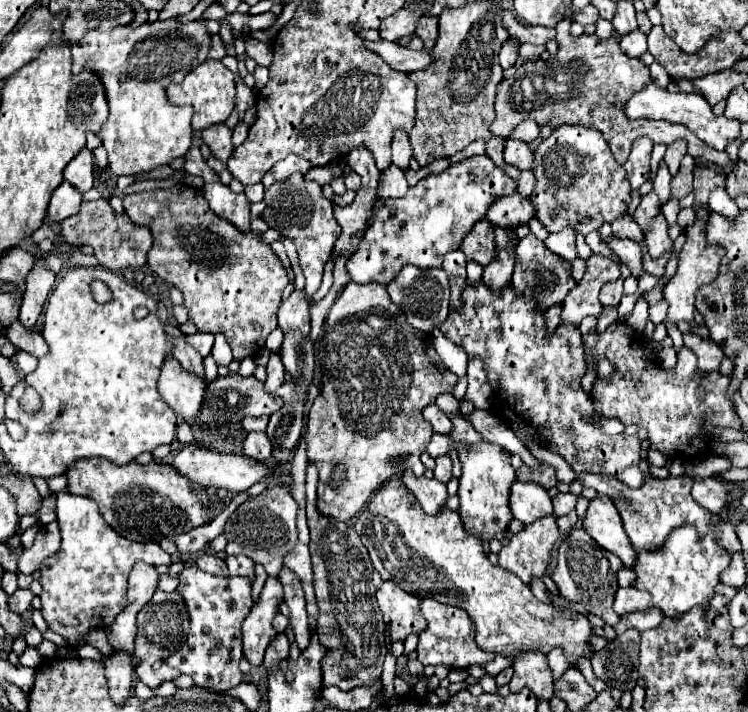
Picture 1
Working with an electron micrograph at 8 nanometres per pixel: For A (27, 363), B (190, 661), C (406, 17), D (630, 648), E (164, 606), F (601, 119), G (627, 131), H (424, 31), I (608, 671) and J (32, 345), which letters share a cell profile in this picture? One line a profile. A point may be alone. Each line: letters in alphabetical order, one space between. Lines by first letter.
A
B
C
D I
E
F G
H
J

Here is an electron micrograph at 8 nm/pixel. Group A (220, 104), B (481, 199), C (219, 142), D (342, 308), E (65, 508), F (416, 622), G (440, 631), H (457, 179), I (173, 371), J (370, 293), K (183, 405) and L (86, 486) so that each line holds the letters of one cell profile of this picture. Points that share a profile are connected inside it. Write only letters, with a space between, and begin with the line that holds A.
A
B H
C
D J
E
F
G
I K
L

